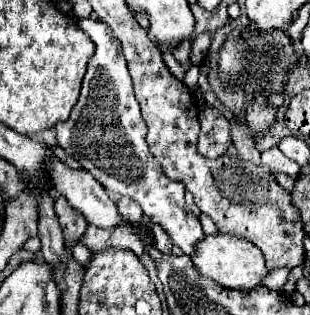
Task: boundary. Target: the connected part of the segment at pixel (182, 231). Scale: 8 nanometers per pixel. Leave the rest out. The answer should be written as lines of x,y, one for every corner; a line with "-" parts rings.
92,18
78,20
78,26
94,40
96,52
88,64
88,72
82,82
82,92
72,108
72,114
66,122
56,124
58,144
80,162
106,190
118,192
136,200
144,216
152,222
158,222
172,238
176,246
190,254
194,244
204,236
200,220
184,202
184,186
170,180
156,158
152,156
146,144
146,122
140,114
138,100
132,92
132,80
122,56
122,46
114,40
114,34
106,24

